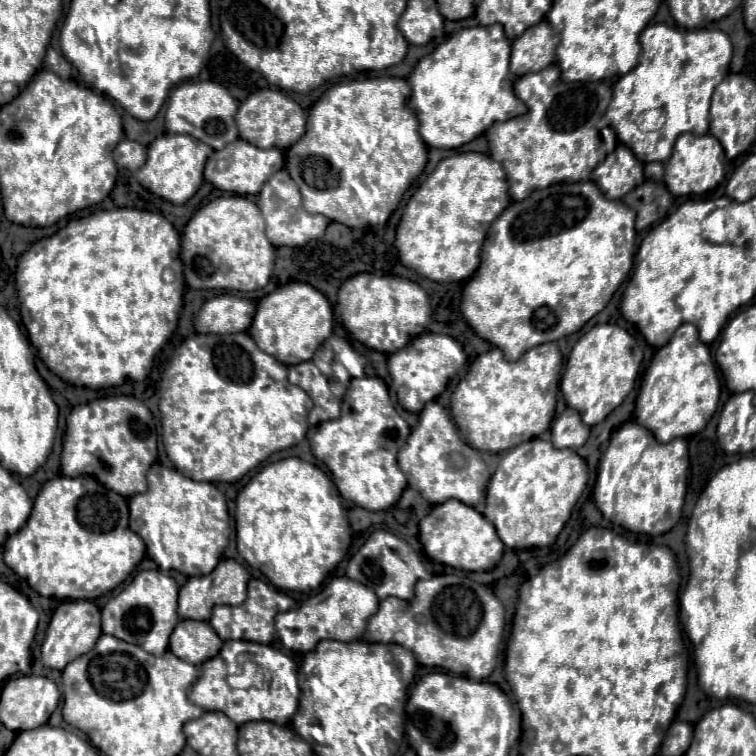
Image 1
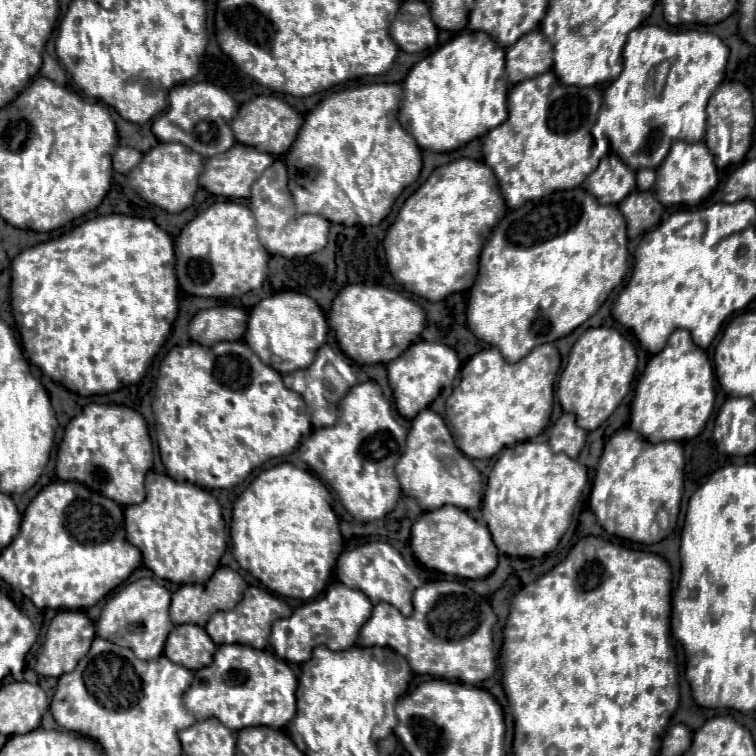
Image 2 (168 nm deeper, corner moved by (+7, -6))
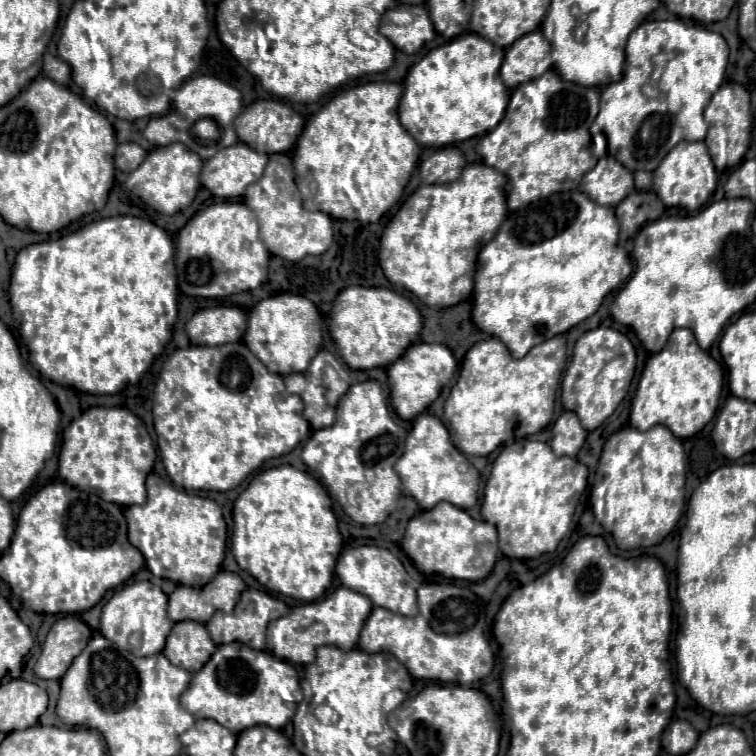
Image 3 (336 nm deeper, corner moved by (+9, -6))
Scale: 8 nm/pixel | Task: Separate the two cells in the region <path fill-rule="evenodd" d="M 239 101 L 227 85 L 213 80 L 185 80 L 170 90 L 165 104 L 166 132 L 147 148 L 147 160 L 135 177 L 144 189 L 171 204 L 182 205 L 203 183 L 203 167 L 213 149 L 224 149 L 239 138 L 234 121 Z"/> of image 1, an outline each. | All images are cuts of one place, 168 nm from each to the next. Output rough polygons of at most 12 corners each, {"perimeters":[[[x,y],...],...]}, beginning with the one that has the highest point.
{"perimeters":[[[227,85],[173,86],[166,132],[192,135],[215,150],[239,138],[238,104]],[[168,132],[146,148],[135,173],[176,205],[203,183],[213,148]]]}

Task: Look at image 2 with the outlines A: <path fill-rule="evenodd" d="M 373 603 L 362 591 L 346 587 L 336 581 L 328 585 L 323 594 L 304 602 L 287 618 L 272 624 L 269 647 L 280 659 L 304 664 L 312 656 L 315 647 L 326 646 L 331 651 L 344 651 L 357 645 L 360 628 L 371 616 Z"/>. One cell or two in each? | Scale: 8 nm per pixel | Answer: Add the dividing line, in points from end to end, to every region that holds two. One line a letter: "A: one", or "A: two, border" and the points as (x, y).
A: one

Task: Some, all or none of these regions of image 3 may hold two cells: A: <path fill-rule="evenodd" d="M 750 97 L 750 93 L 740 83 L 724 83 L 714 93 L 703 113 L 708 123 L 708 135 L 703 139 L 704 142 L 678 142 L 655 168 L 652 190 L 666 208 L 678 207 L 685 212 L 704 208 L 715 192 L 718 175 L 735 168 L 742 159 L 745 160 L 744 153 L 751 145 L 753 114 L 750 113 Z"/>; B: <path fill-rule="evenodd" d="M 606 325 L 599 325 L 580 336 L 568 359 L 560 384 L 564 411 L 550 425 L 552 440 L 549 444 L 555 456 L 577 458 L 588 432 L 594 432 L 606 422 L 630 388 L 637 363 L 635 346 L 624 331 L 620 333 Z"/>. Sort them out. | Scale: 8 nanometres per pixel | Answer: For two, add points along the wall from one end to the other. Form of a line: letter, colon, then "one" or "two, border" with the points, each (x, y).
A: two, border (703, 142), (710, 158), (718, 174)
B: two, border (564, 410), (571, 410), (588, 431)

